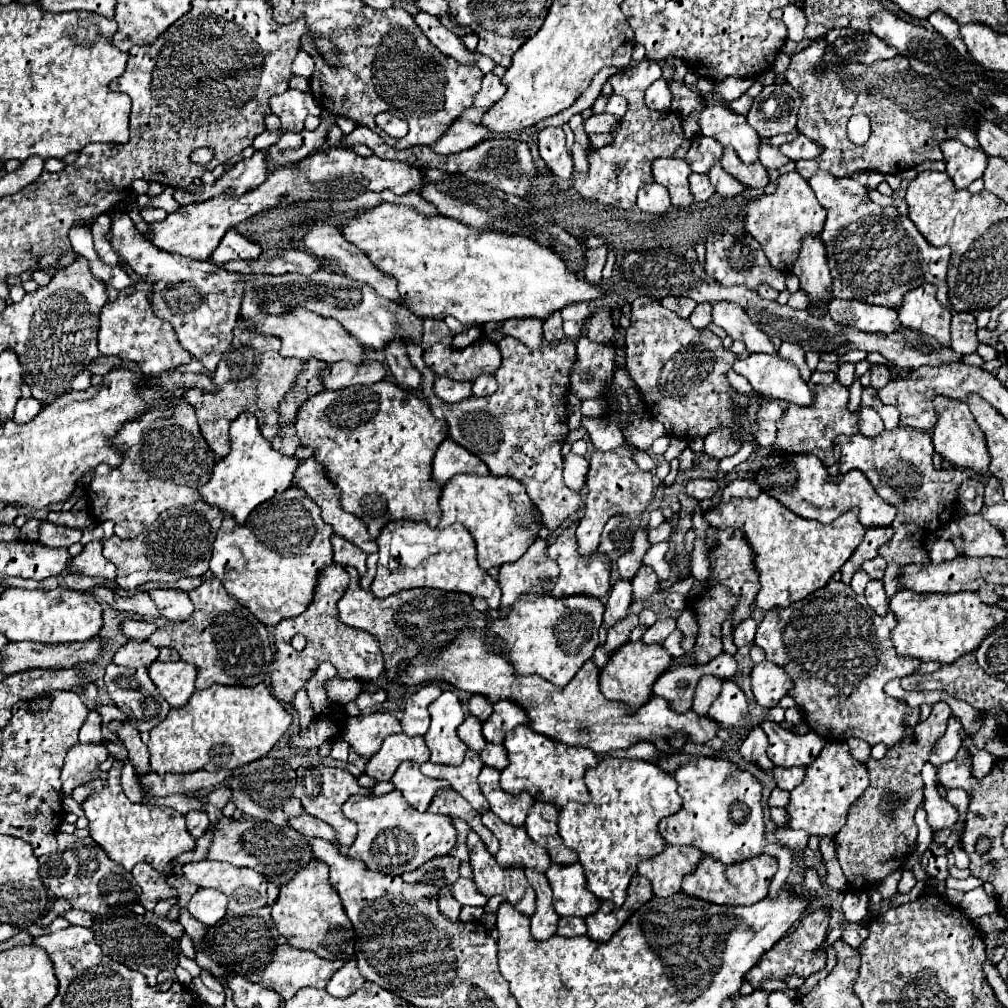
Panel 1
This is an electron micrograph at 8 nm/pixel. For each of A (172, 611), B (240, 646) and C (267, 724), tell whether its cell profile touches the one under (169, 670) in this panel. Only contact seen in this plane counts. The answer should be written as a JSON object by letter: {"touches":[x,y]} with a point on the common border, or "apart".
{"A":"apart","B":{"touches":[196,670]},"C":{"touches":[185,703]}}

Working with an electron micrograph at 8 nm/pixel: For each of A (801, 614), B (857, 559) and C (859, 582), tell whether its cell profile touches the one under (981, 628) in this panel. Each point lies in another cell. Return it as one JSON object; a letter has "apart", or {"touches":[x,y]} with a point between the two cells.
{"A":{"touches":[892,640]},"B":"apart","C":"apart"}

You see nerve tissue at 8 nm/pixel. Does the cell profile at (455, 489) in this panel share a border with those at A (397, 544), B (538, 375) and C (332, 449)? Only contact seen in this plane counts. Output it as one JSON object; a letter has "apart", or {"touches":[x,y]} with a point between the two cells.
{"A":{"touches":[472,537]},"B":{"touches":[526,493]},"C":{"touches":[439,506]}}

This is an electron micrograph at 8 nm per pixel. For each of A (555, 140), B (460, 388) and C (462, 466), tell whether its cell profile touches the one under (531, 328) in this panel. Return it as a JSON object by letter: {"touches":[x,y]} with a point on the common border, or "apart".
{"A":"apart","B":"apart","C":"apart"}

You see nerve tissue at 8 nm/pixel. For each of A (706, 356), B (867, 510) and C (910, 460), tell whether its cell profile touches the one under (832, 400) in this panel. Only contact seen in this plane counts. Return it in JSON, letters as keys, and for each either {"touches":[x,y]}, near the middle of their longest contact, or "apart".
{"A":"apart","B":{"touches":[801,454]},"C":{"touches":[836,444]}}

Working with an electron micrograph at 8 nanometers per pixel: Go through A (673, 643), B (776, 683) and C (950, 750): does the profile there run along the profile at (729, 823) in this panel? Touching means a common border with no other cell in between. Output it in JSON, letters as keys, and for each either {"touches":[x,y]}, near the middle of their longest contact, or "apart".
{"A":"apart","B":"apart","C":"apart"}

